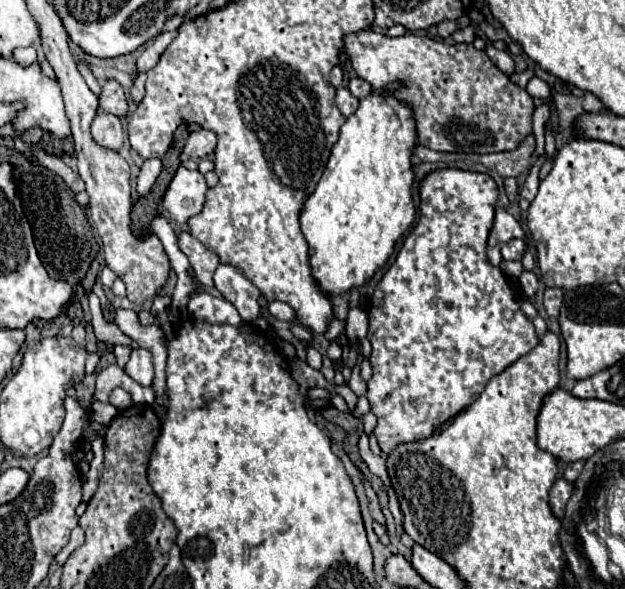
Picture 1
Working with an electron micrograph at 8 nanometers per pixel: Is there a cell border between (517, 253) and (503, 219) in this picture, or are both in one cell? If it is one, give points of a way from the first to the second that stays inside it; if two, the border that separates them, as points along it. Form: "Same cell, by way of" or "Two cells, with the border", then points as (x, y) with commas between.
Two cells, with the border (502, 260), (501, 247), (505, 245), (505, 243), (508, 243), (509, 241), (511, 241), (511, 239), (516, 238), (526, 239)

